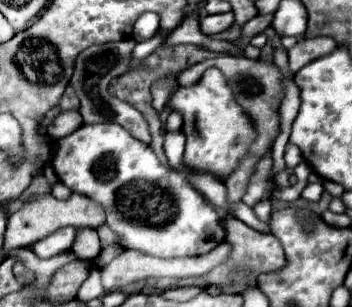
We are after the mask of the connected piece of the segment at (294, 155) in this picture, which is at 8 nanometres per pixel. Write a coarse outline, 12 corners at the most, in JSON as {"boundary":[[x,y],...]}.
{"boundary":[[294,144],[286,146],[286,166],[294,170],[304,162]]}

